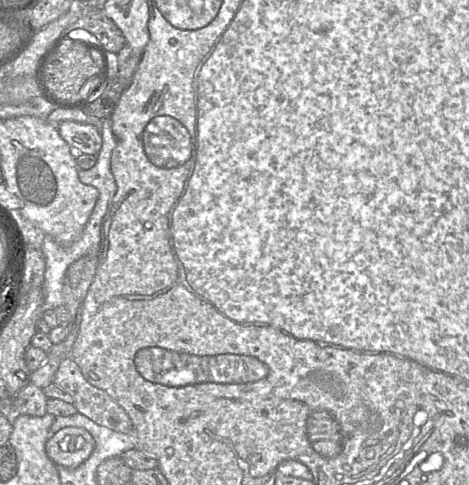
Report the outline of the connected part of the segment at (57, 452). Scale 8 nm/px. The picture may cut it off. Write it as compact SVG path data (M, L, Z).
M65 427L51 436L45 445L49 459L57 466L75 469L85 462L95 448L92 435L84 428Z

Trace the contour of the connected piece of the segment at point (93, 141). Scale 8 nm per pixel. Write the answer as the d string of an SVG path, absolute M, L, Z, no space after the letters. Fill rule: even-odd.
M63 121L58 125L61 137L83 154L98 155L102 148L102 135L96 126L74 121Z

